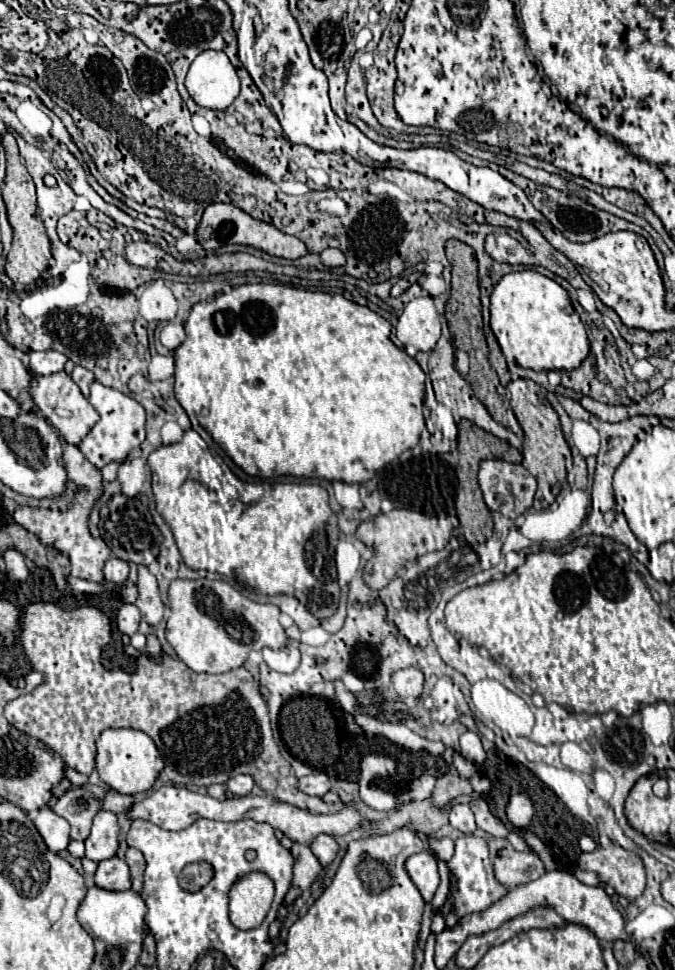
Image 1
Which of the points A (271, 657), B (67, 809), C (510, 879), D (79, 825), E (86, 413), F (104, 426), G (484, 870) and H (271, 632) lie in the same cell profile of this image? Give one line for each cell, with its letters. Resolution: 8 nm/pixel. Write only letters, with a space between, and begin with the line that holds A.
A
B D
C
E
F
G
H

